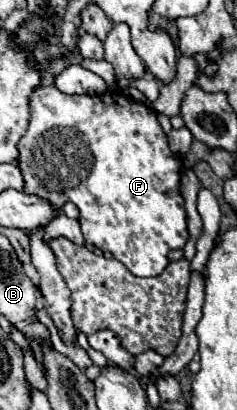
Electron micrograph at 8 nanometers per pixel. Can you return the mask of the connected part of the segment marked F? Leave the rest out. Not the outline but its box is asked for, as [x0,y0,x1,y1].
[18,85,190,277]

